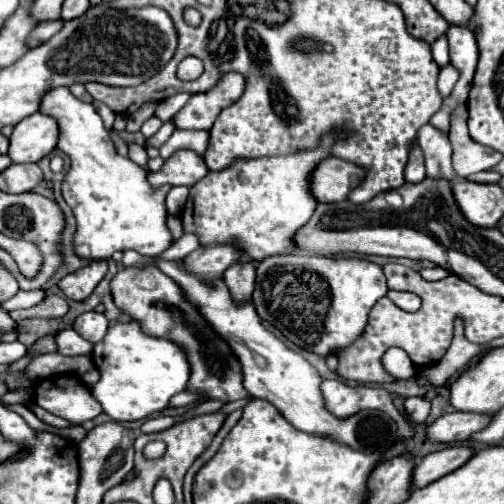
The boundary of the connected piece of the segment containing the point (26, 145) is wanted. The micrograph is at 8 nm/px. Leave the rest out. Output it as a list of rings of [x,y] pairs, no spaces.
[[[34,113],[14,127],[8,157],[14,163],[38,163],[56,149],[58,135],[60,129],[54,117]]]

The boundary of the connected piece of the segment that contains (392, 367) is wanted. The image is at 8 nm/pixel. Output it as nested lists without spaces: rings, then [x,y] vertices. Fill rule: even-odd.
[[[388,349],[382,357],[382,363],[384,363],[386,371],[390,375],[394,375],[396,379],[408,379],[416,373],[414,363],[410,361],[410,357],[402,349]]]

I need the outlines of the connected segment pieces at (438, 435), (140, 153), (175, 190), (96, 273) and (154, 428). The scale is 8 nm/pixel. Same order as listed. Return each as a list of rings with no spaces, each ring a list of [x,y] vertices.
[[[448,413],[436,419],[428,427],[428,437],[440,443],[466,441],[478,429],[484,429],[490,423],[490,417],[482,417],[482,413]]]
[[[130,145],[130,151],[128,151],[128,157],[132,159],[132,161],[136,161],[136,163],[140,163],[140,167],[146,167],[146,159],[148,159],[148,155],[146,155],[146,151],[144,151],[144,147],[140,147],[140,145]]]
[[[172,187],[166,197],[166,207],[170,215],[178,215],[188,199],[188,187]]]
[[[94,261],[82,269],[78,269],[76,273],[70,273],[66,275],[58,287],[62,289],[62,293],[68,297],[68,299],[74,299],[74,301],[84,301],[92,291],[94,287],[102,281],[102,277],[106,275],[108,271],[108,265],[106,261]]]
[[[161,416],[155,419],[148,419],[140,428],[141,432],[149,434],[162,431],[174,424],[174,418],[171,416]]]

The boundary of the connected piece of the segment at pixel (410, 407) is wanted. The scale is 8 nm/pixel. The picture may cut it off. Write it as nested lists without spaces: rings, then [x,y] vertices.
[[[408,397],[404,401],[404,407],[414,423],[424,423],[430,413],[430,401],[426,397]]]

